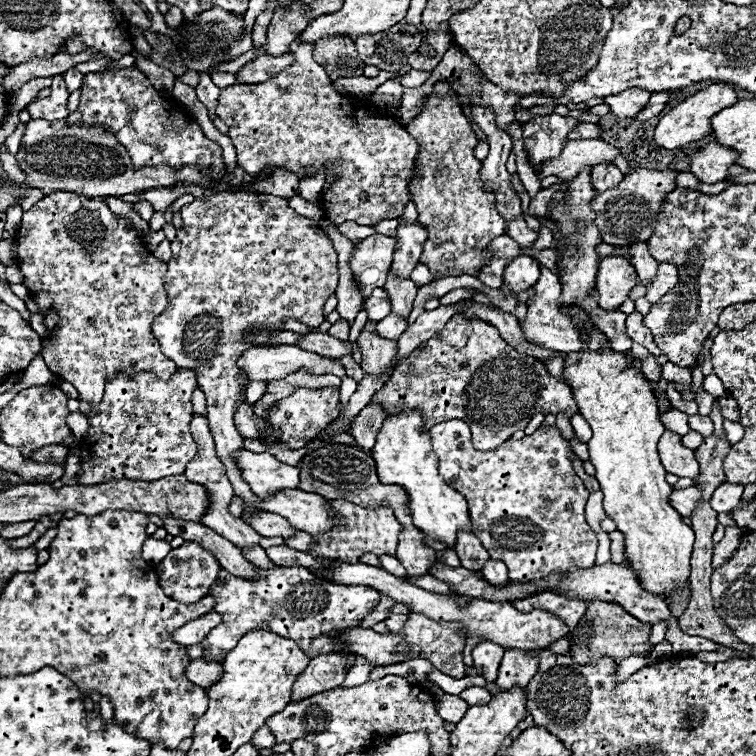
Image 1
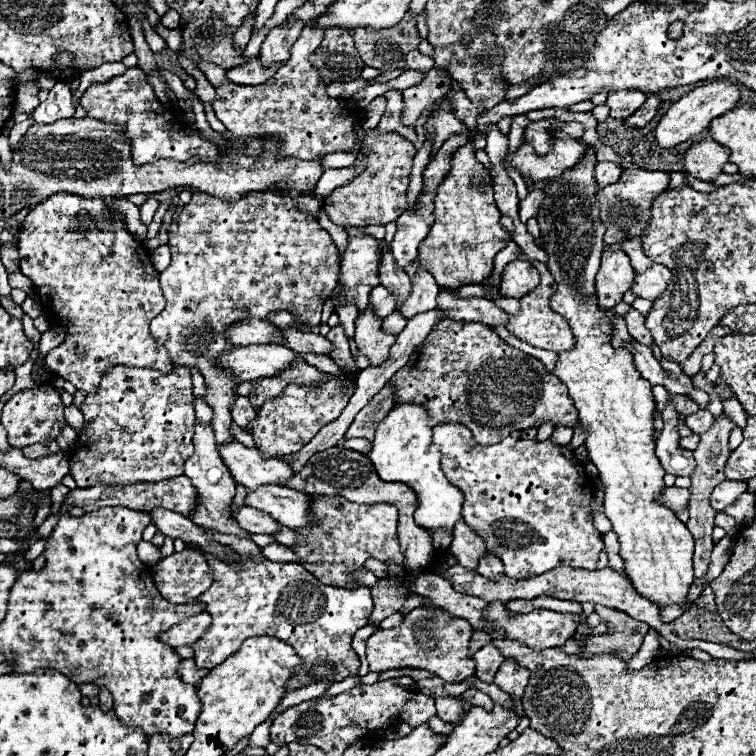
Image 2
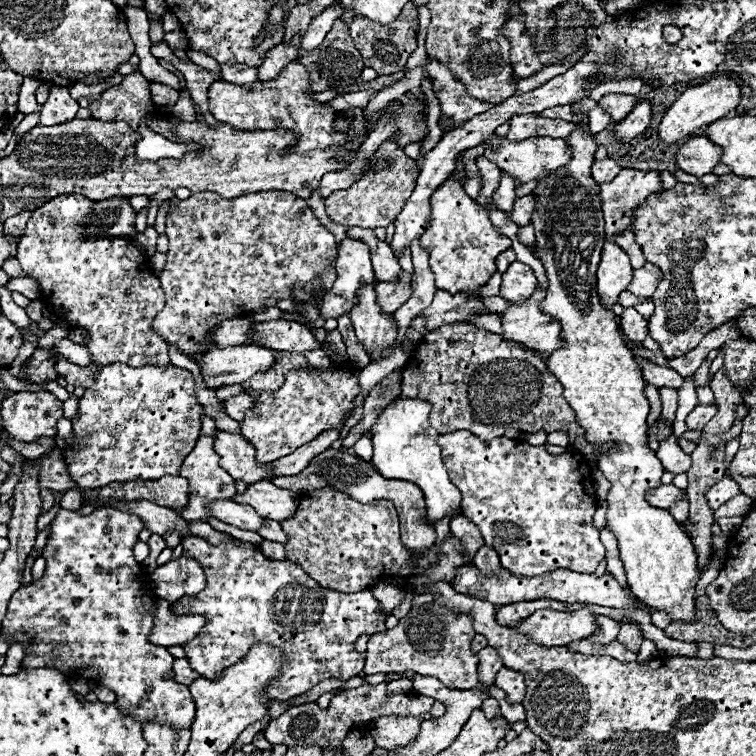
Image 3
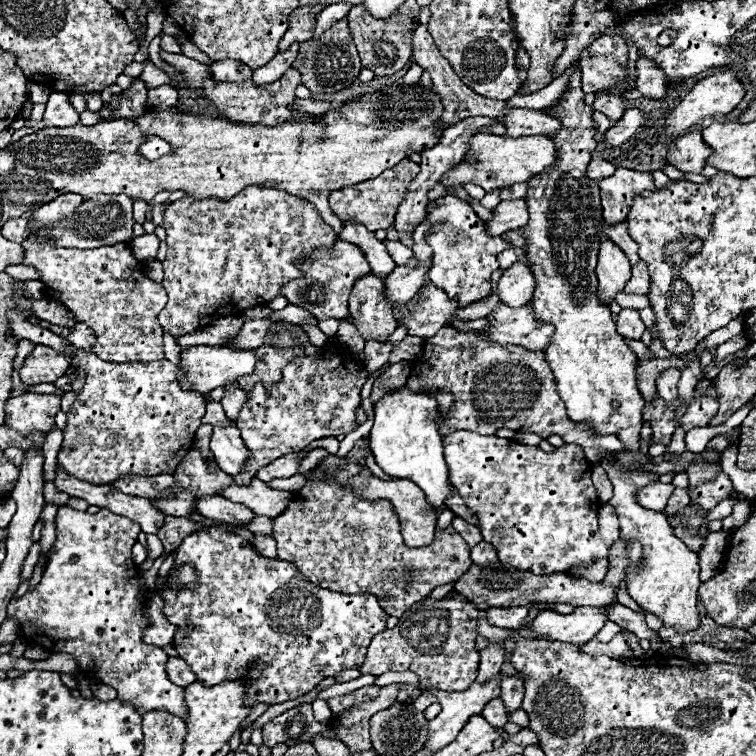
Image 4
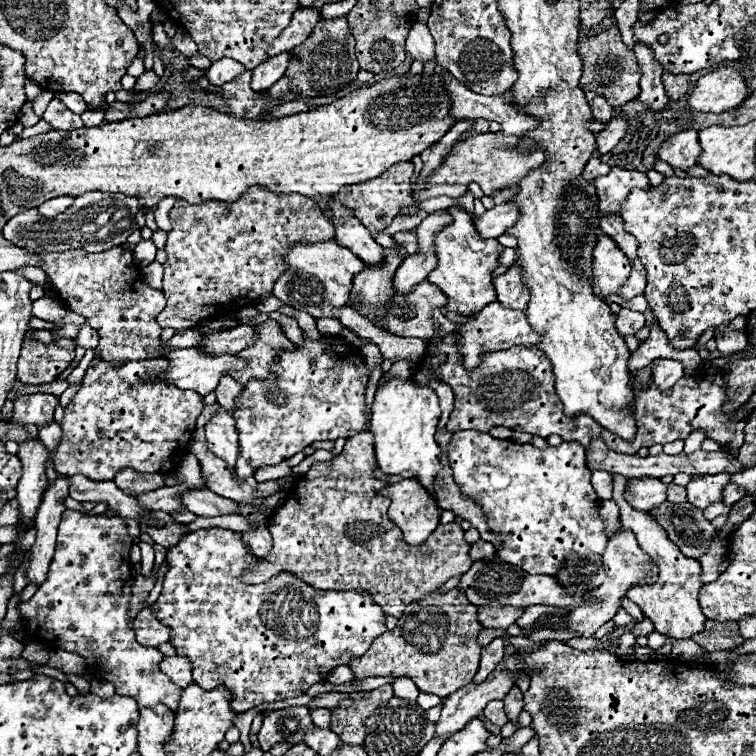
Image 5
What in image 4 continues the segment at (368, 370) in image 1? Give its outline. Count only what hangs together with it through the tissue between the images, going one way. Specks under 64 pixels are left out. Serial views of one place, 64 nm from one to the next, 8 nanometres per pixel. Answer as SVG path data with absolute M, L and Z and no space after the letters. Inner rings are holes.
M368 274L350 294L350 314L358 334L368 342L386 342L396 330L396 318L384 296L384 278Z

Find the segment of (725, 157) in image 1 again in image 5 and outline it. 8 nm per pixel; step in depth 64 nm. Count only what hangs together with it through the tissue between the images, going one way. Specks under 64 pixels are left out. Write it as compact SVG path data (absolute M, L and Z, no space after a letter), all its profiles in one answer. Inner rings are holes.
M682 130L674 136L670 136L658 152L660 160L668 162L676 170L688 170L698 164L698 158L702 156L702 148L698 144L698 132L696 130Z

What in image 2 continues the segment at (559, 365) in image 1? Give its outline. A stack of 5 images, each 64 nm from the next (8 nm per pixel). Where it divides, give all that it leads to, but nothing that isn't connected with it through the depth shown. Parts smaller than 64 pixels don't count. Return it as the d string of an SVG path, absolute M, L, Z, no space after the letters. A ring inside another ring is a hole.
M494 328L494 330L498 332L498 336L500 336L500 338L502 338L506 343L525 354L530 354L530 356L538 358L540 362L544 362L544 366L548 368L548 372L554 372L554 366L556 366L556 362L558 362L558 354L556 354L556 352L542 350L522 342L510 334L508 330L504 330L504 328Z

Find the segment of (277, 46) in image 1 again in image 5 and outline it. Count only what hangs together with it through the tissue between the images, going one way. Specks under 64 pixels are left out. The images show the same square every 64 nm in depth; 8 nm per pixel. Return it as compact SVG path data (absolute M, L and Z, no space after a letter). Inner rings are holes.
M284 52L280 56L268 58L264 64L254 68L252 70L252 90L262 92L262 90L268 90L272 84L276 84L284 76L290 60L292 60L292 52Z

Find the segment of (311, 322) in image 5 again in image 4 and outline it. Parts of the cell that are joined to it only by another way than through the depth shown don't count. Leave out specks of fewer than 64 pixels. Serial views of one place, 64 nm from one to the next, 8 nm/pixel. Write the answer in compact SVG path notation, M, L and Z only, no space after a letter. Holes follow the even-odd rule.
M301 324L303 330L308 334L310 343L316 347L322 347L328 337L318 328L318 326Z

